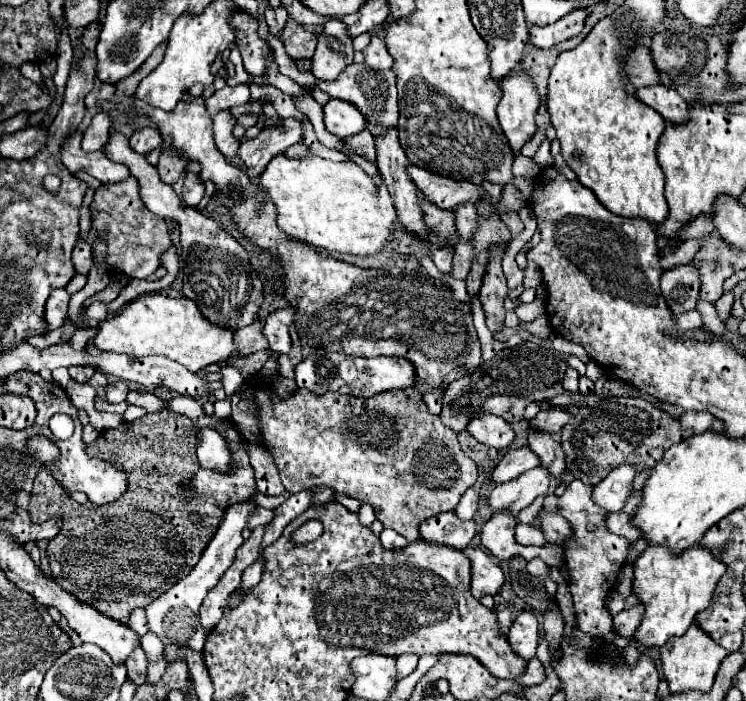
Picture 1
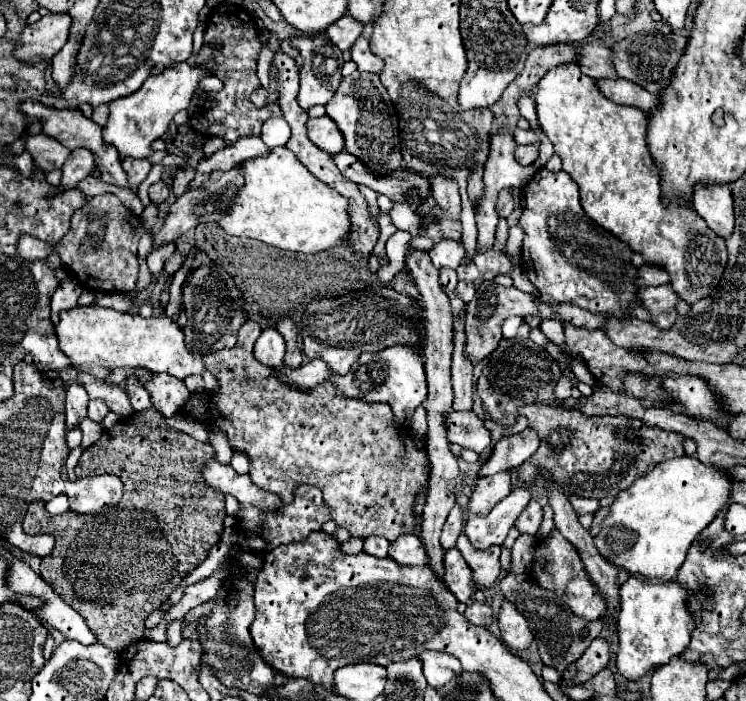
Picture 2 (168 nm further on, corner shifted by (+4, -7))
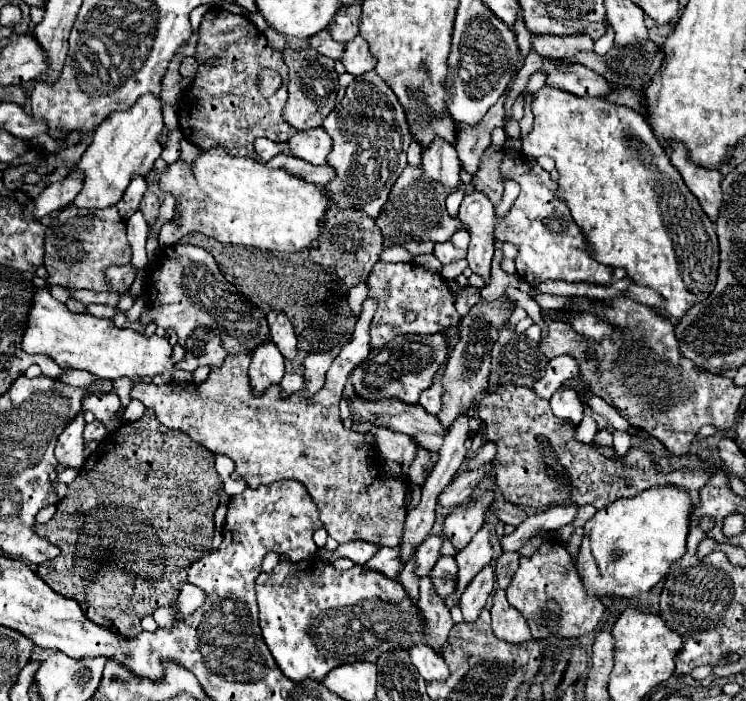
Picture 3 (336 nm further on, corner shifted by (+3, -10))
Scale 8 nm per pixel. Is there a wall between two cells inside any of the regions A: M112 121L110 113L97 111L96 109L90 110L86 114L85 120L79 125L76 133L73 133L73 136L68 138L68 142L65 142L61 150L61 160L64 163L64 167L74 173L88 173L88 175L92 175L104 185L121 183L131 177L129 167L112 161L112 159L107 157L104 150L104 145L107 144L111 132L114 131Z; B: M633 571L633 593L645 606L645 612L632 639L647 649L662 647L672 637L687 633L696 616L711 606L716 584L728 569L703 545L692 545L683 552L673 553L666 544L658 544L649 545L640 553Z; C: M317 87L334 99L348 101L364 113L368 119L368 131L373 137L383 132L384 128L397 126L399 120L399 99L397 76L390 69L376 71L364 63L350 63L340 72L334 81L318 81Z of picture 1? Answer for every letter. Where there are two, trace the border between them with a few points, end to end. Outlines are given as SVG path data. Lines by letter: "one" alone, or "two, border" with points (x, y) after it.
A: two, border (96, 110), (91, 115), (90, 121), (84, 129), (80, 146), (87, 151), (103, 149)
B: one
C: one

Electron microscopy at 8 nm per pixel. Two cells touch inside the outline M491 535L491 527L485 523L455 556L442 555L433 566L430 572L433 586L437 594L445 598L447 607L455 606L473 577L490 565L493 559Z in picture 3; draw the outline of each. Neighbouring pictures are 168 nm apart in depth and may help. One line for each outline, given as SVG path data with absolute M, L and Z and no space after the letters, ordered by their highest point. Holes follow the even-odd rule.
M487 523L475 533L468 545L456 552L455 559L458 565L458 578L456 594L452 598L445 598L447 607L452 608L460 600L465 587L473 580L473 577L481 571L481 568L490 565L493 559L493 547L491 545L491 527Z
M442 555L430 572L438 595L452 598L457 590L458 565L455 556Z

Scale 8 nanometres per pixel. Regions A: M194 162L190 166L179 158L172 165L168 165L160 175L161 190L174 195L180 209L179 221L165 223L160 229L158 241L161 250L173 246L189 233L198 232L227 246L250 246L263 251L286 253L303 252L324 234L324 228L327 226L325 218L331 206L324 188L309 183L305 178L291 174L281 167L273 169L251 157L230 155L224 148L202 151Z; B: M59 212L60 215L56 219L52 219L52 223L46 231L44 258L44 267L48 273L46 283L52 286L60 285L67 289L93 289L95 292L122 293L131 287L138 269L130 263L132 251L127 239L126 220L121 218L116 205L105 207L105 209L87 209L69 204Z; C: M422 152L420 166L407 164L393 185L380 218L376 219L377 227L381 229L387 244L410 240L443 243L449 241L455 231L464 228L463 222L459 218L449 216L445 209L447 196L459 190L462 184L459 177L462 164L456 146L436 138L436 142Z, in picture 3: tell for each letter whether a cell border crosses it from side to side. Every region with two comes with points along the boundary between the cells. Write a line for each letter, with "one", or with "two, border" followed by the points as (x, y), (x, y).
A: one
B: two, border (129, 262), (112, 265), (105, 272), (105, 278), (110, 284), (110, 290)
C: two, border (420, 166), (421, 172), (426, 177), (436, 181), (452, 192)

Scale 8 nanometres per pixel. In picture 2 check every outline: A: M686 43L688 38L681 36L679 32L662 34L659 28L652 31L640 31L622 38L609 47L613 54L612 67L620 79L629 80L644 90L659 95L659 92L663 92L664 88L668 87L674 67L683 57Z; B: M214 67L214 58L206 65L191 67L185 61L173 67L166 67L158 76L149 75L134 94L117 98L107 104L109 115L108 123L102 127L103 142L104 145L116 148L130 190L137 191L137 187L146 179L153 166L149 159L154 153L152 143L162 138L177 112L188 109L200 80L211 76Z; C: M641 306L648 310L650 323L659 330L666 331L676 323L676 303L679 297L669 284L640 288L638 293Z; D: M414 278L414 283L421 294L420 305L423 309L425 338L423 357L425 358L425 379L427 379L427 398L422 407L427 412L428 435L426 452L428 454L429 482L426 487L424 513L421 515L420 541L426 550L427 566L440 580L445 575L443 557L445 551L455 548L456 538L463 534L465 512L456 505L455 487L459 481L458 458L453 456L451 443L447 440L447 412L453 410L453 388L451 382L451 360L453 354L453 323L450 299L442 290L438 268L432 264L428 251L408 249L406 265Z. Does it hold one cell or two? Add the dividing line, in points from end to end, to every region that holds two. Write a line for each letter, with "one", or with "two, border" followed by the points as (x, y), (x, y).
A: one
B: two, border (148, 159), (146, 157), (128, 157), (121, 162)
C: one
D: two, border (455, 504), (445, 518), (438, 538), (439, 546), (444, 551)

